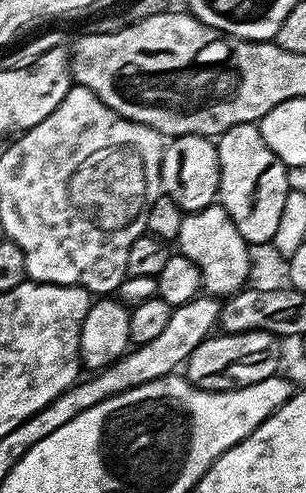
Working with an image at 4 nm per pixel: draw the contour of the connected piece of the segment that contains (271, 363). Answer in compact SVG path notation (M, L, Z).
M219 332L206 337L196 347L196 351L192 351L192 355L184 362L184 376L197 389L211 389L213 393L223 393L225 389L243 389L252 383L260 383L275 376L279 358L280 341L274 333Z

